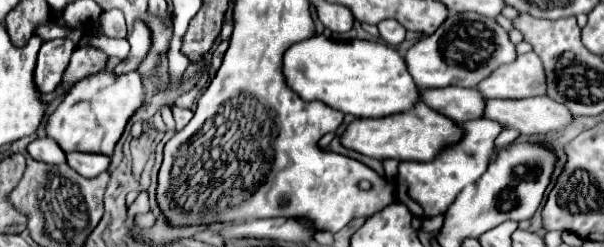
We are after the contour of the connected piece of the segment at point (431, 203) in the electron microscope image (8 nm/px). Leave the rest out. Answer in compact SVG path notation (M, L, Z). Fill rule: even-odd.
M479 118L473 122L459 124L465 130L461 144L443 150L433 162L401 162L397 172L397 202L405 204L413 216L431 218L445 214L447 206L455 196L471 182L479 180L487 170L487 164L495 152L495 138L501 134L503 126L489 118Z

